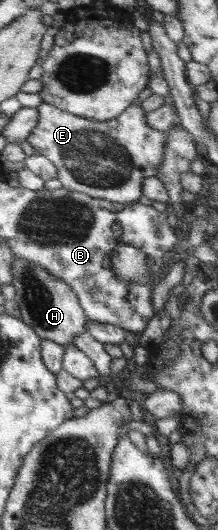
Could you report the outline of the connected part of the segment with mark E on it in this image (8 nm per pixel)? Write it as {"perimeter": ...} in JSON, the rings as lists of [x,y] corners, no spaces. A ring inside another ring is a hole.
{"perimeter":[[[43,102],[39,109],[40,124],[28,141],[37,153],[56,163],[59,180],[71,191],[130,204],[145,195],[146,178],[158,176],[166,158],[169,131],[151,126],[147,121],[149,112],[142,105],[132,105],[118,118],[104,122],[62,110],[52,103]]]}

